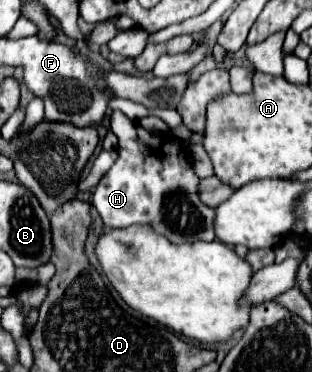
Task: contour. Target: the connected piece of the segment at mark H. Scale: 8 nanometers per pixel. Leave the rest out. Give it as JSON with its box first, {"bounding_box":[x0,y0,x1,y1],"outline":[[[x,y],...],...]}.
{"bounding_box":[92,111,216,243],"outline":[[[112,111],[112,115],[110,115],[110,129],[116,133],[116,137],[118,137],[118,141],[120,141],[120,143],[118,143],[118,153],[120,153],[120,157],[118,157],[118,161],[110,167],[110,171],[100,179],[100,183],[96,185],[96,189],[94,189],[94,193],[92,193],[92,205],[94,205],[96,211],[100,213],[104,225],[106,225],[106,227],[112,227],[112,229],[118,229],[118,227],[128,227],[128,225],[136,225],[136,223],[150,223],[156,233],[168,237],[172,243],[214,241],[214,237],[216,237],[216,235],[214,235],[214,209],[204,207],[204,203],[200,203],[200,197],[198,197],[198,183],[200,183],[200,179],[198,179],[196,173],[192,171],[192,167],[190,167],[190,163],[188,163],[188,159],[186,159],[184,147],[182,147],[176,139],[172,139],[172,137],[160,139],[160,135],[156,135],[156,133],[152,133],[152,131],[140,127],[136,121],[130,121],[122,111]]]}

